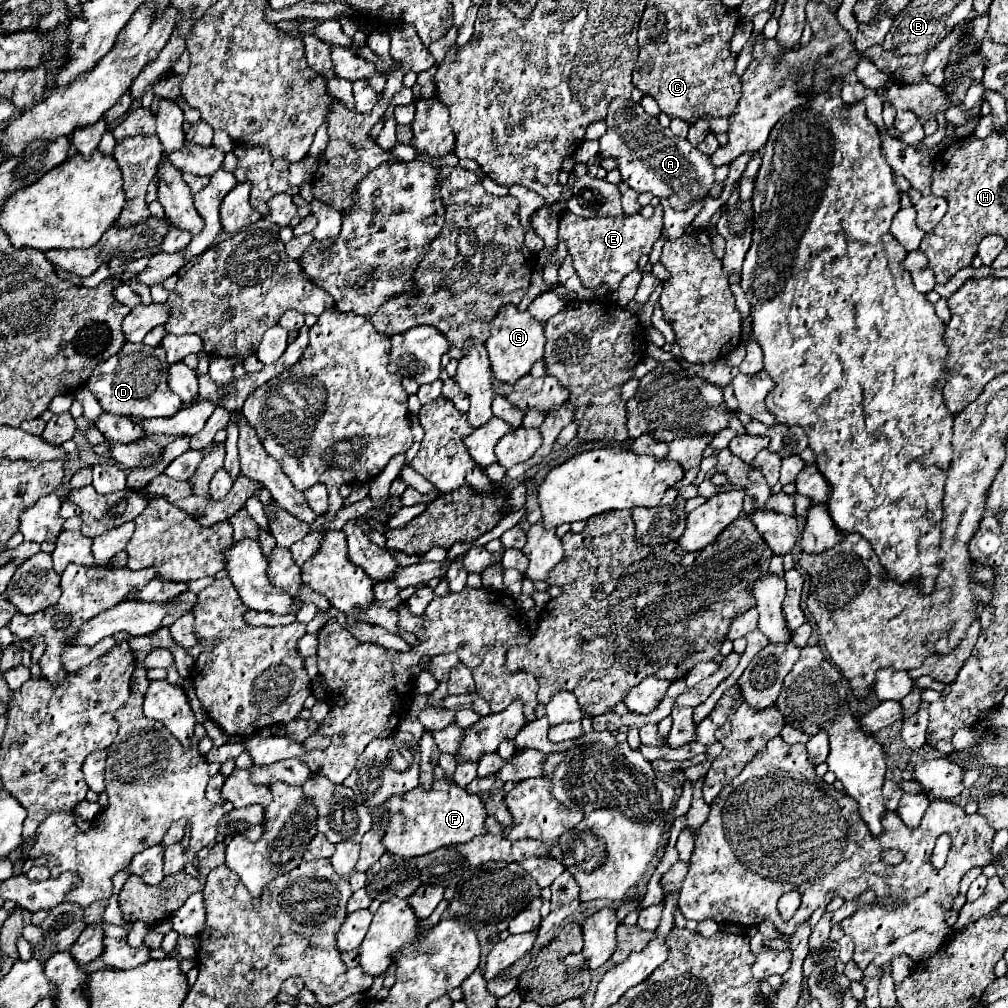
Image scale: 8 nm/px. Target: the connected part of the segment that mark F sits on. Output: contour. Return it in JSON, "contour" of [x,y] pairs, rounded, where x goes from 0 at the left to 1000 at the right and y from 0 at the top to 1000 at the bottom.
{"contour":[[[437,760],[431,762],[431,776],[427,784],[413,780],[409,786],[391,788],[377,802],[383,804],[379,815],[383,825],[379,837],[387,847],[393,849],[409,849],[409,851],[421,849],[425,845],[431,845],[433,841],[464,835],[470,829],[482,825],[480,821],[482,804],[476,790],[464,788],[460,782],[442,774]]]}

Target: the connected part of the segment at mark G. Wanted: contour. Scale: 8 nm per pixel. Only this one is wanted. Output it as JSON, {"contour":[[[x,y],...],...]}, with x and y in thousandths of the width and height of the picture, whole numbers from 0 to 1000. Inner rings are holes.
{"contour":[[[504,302],[500,304],[490,319],[488,319],[488,329],[486,335],[482,337],[482,345],[486,351],[486,359],[488,359],[488,367],[492,377],[502,379],[502,381],[512,381],[514,375],[522,373],[526,369],[526,365],[530,363],[530,359],[538,357],[540,353],[540,327],[538,321],[534,317],[530,317],[526,313],[526,310],[514,310],[512,304]]]}

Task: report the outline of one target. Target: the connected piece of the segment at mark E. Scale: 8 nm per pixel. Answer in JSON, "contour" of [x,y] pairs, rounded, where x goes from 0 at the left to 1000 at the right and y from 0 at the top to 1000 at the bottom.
{"contour":[[[657,204],[649,206],[649,214],[639,216],[637,212],[617,212],[617,214],[601,214],[601,216],[575,216],[567,210],[560,210],[556,214],[554,236],[562,242],[563,252],[567,254],[569,268],[575,280],[585,286],[603,286],[609,290],[615,280],[633,264],[637,252],[645,252],[649,240],[657,232]]]}

